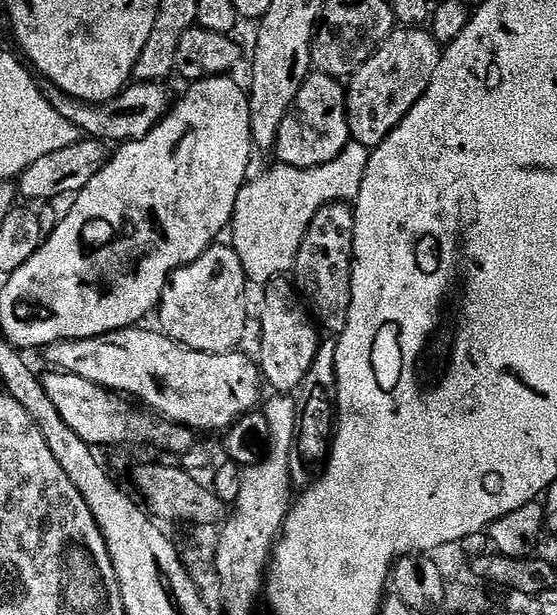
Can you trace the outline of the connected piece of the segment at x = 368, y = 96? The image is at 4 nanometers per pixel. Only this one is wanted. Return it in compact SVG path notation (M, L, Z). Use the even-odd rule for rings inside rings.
M400 27L390 33L364 67L357 70L346 87L349 134L362 146L373 149L401 123L404 115L422 97L442 58L442 45L431 30Z

